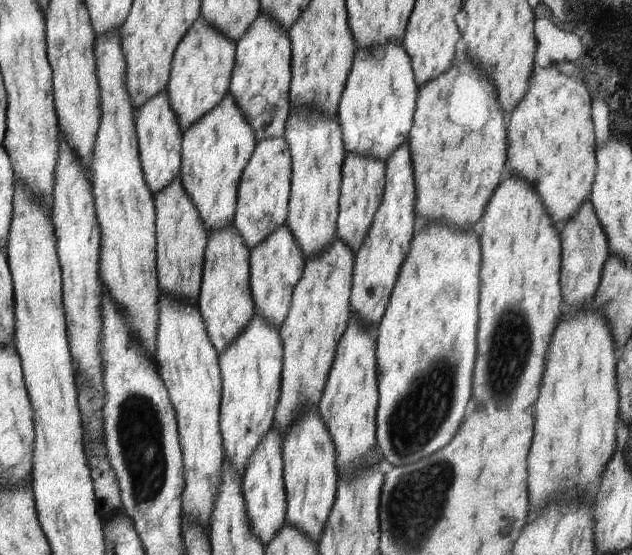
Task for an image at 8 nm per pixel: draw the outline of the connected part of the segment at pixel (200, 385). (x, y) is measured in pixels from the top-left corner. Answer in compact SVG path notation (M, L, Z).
M163 294L160 296L159 317L157 367L166 383L167 391L170 393L171 401L178 415L178 430L181 435L186 471L186 490L182 495L182 514L183 518L198 520L199 524L210 531L212 513L223 481L224 459L226 457L221 428L222 368L220 367L220 355L211 343L205 319L198 305L191 304L187 299Z

